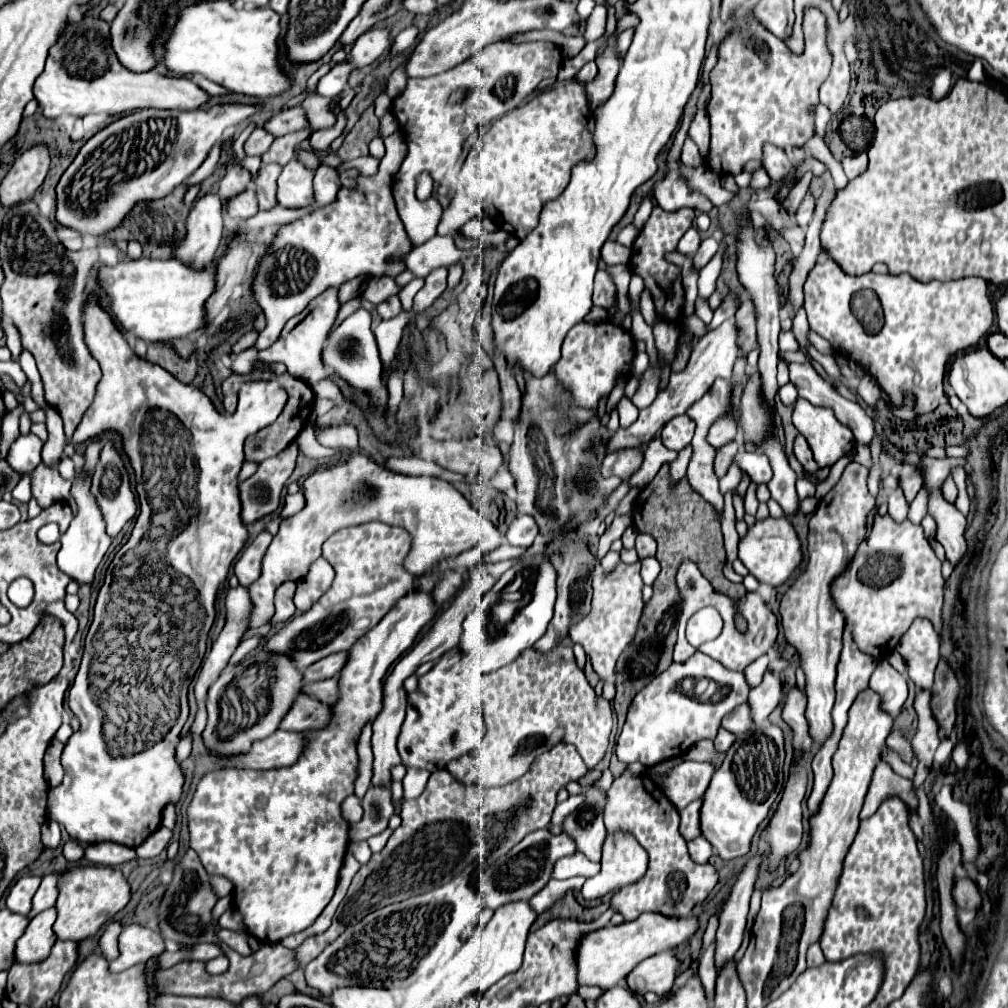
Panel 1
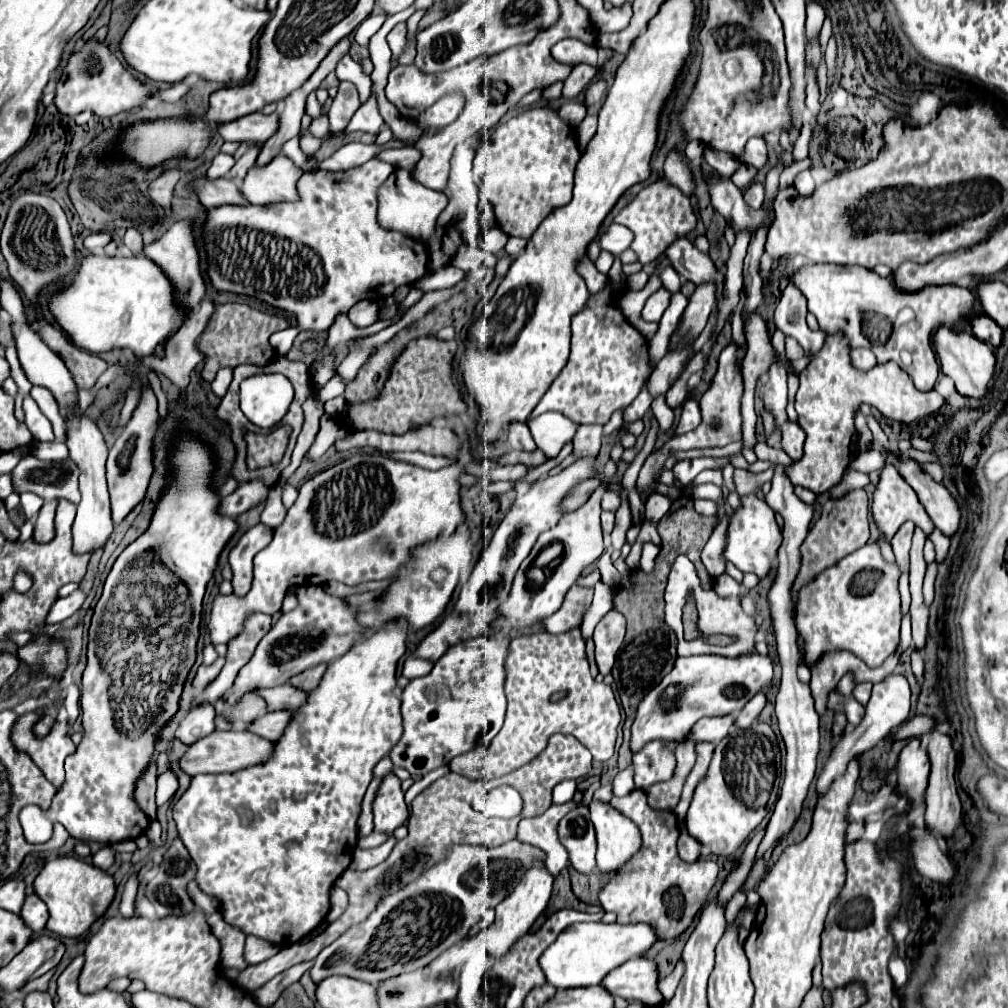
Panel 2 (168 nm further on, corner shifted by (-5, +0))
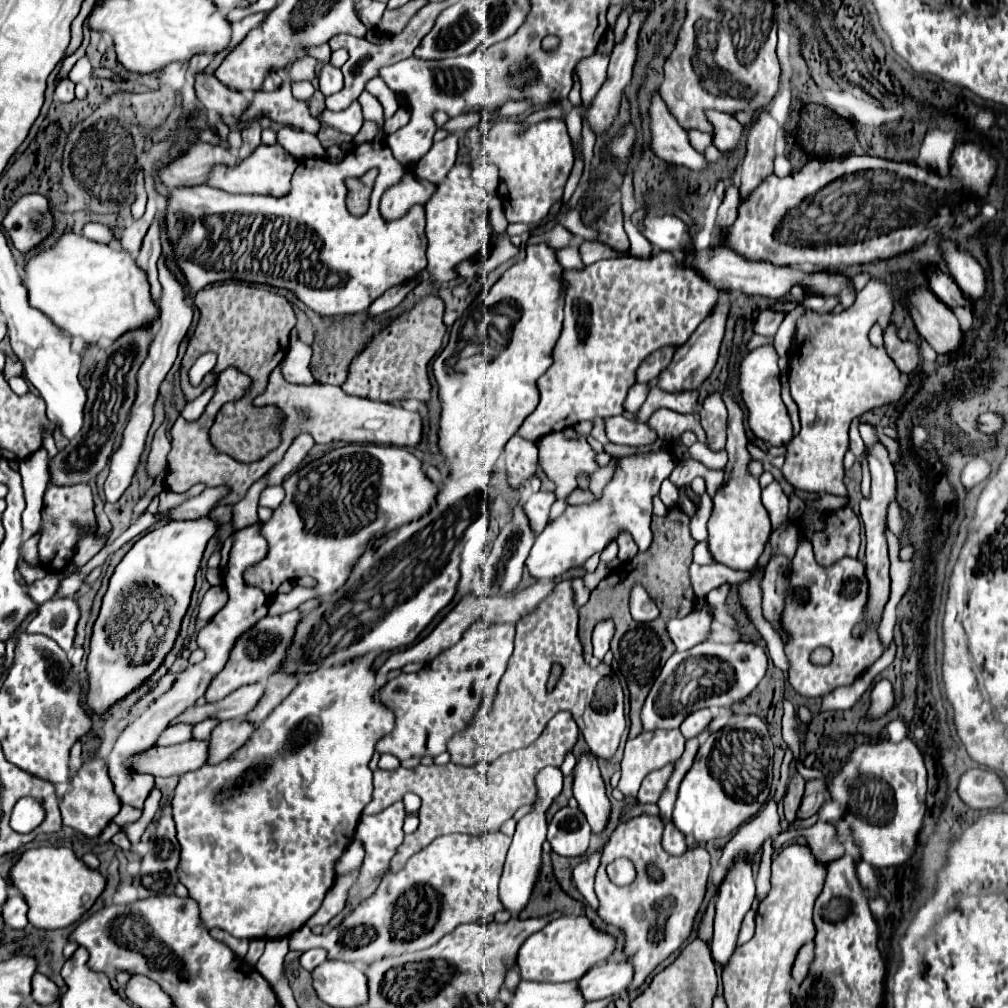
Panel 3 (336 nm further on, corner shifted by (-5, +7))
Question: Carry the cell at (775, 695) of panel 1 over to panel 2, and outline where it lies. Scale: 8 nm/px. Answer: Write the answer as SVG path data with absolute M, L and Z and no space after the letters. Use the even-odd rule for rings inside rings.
M759 691L759 693L743 707L743 711L739 713L739 717L737 717L737 727L741 727L741 729L751 727L751 723L759 717L759 713L765 709L765 705L767 705L767 693L765 693L765 691Z

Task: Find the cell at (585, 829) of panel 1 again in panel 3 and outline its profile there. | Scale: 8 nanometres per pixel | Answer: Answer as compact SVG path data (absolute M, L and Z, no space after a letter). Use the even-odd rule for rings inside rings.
M567 806L553 816L547 832L547 842L559 856L581 856L589 848L589 836L591 828L585 820L585 814L579 808Z

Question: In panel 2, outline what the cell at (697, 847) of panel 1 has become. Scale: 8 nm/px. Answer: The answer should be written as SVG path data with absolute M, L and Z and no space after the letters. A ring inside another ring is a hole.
M681 833L681 837L679 837L679 857L687 863L693 863L693 861L699 859L699 855L701 855L701 845L697 843L697 839Z

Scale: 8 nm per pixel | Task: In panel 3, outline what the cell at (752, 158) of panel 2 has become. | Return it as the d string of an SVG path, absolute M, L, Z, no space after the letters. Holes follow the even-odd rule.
M705 112L713 124L713 146L721 152L733 150L743 136L743 126L725 112Z

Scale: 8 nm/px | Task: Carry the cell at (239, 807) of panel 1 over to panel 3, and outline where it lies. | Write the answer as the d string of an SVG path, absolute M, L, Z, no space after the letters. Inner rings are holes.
M361 660L357 662L347 662L331 668L321 668L311 674L305 674L297 690L293 690L253 732L251 740L247 740L237 752L233 752L227 760L215 764L215 766L205 766L199 768L197 772L187 772L179 778L179 784L175 788L175 796L171 800L173 806L173 818L177 826L177 840L181 846L181 864L177 866L179 882L189 890L189 898L193 898L199 904L199 916L201 916L201 926L211 930L211 928L221 928L229 932L231 936L237 938L287 938L295 930L299 930L321 906L325 894L335 882L335 860L343 854L343 850L351 844L355 836L357 822L361 818L363 808L371 800L373 784L371 784L371 770L369 770L369 760L375 752L375 742L389 734L393 730L395 716L389 708L385 708L381 702L375 700L379 686L375 684L375 672L371 670L371 664L365 664Z

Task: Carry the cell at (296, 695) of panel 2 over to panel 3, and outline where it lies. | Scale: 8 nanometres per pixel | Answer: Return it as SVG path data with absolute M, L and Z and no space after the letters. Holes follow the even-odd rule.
M261 684L241 686L241 688L237 688L237 692L225 696L225 700L219 700L217 704L207 702L203 706L193 706L193 708L185 710L181 716L177 716L177 720L171 720L169 726L173 726L173 724L193 724L195 726L195 724L199 724L199 720L207 720L209 716L213 716L217 722L239 720L251 708L257 706L261 696L263 696Z

